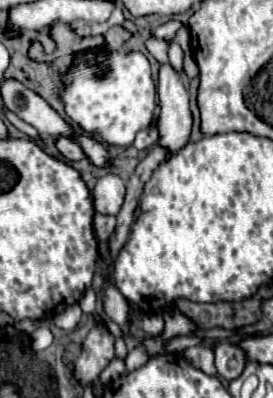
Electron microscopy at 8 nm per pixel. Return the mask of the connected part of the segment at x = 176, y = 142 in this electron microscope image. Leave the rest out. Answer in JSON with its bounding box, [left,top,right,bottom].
[158,64,194,154]

